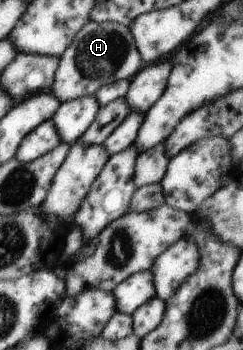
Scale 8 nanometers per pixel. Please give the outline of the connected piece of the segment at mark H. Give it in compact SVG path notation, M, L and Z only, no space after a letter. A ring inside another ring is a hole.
M89 20L63 51L53 76L50 92L60 103L83 96L93 96L102 85L129 80L143 63L134 44L130 29L117 22Z

